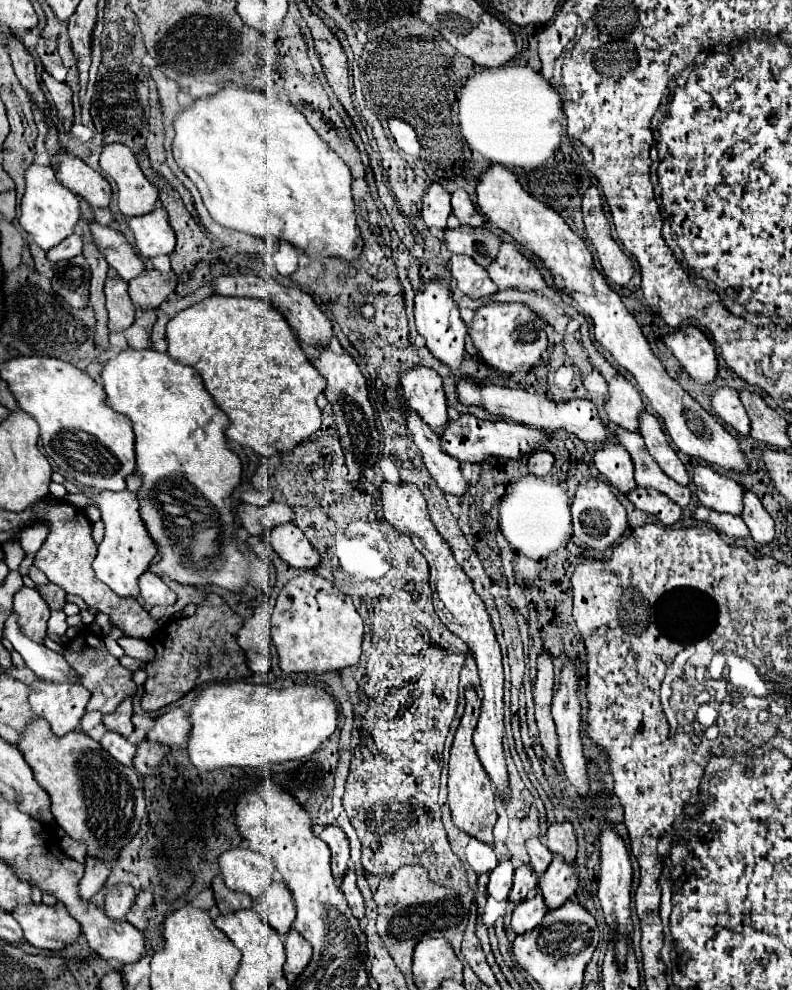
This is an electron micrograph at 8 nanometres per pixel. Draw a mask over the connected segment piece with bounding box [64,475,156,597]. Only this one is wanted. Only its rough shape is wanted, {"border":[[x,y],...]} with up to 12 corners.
{"border":[[140,477],[94,499],[106,527],[92,563],[118,597],[138,597],[138,577],[156,555],[140,513]]}

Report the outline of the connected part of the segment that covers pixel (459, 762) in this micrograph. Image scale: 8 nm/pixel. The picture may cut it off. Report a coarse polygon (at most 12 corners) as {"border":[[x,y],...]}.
{"border":[[474,687],[448,761],[452,821],[492,843],[494,787],[472,733],[480,713]]}

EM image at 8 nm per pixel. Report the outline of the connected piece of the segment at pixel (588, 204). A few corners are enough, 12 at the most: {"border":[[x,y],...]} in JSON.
{"border":[[592,185],[582,199],[588,239],[604,275],[626,285],[634,263],[612,237],[600,189]]}

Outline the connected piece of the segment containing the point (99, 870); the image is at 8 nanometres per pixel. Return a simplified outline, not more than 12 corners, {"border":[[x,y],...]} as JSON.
{"border":[[86,859],[80,895],[92,899],[106,883],[110,867]]}

